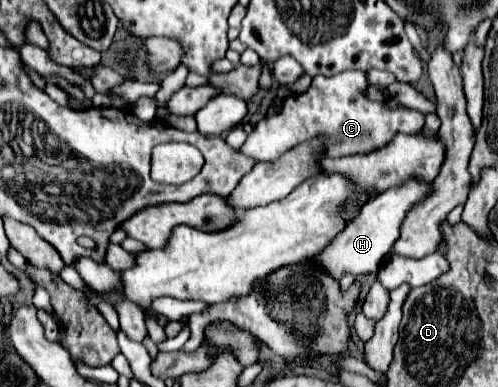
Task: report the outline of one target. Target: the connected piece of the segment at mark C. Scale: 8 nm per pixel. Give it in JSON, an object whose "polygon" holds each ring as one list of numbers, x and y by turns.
{"polygon":[[349,70,335,76,315,76,307,92,287,96,279,114,255,124,241,152,259,162,273,162,305,140,323,138,329,140,329,148,325,148,327,158,353,156,357,152,373,152,373,148,389,144,397,134,417,134,423,130,425,116,421,112,405,106,389,108,387,102,369,100,367,88,367,72,361,70]]}

